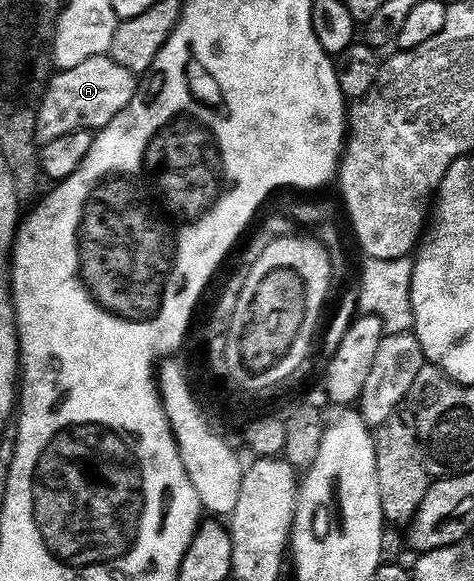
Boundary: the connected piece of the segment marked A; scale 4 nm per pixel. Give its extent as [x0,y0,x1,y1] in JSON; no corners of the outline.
[36,55,138,146]

